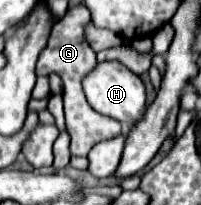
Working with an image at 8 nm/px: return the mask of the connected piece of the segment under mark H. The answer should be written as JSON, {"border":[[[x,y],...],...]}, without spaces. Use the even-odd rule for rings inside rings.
{"border":[[[118,61],[98,63],[96,69],[84,79],[84,93],[94,111],[98,111],[106,117],[112,117],[120,123],[126,123],[130,127],[136,125],[146,111],[146,87],[142,83],[142,79],[138,75],[134,75],[132,71],[128,71]]]}

